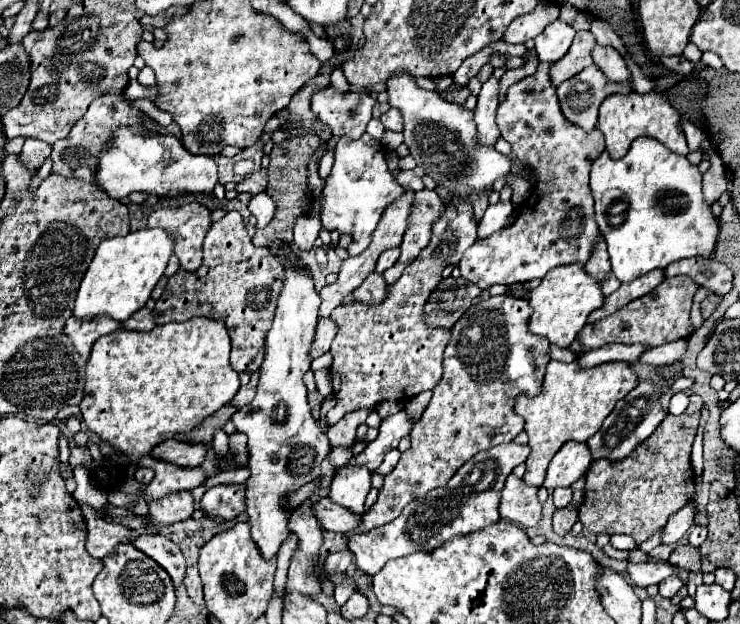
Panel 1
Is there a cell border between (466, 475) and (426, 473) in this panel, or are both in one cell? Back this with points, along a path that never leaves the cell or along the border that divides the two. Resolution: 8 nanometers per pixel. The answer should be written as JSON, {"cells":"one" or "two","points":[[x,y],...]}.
{"cells":"two","points":[[395,518],[400,516],[403,508],[413,500],[422,499],[433,488],[445,486],[457,473],[457,470],[475,456],[477,452],[510,442]]}

